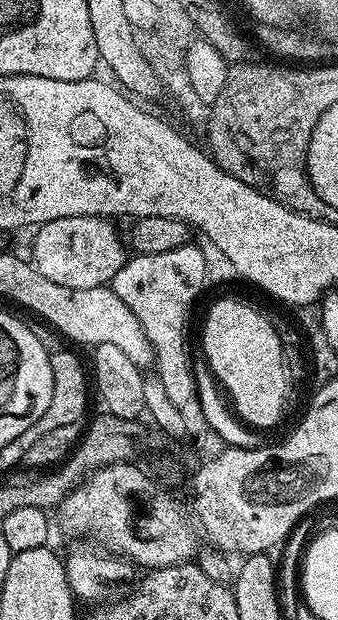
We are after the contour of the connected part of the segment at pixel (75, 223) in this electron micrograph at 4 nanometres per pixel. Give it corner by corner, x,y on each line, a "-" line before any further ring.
70,216
69,218
53,218
53,222
45,222
34,229
35,241
31,244
31,256
35,269
49,282
57,282
57,286
69,286
73,290
89,290
110,285
111,279
125,266
129,259
129,248
119,237
115,229
116,221
106,216

